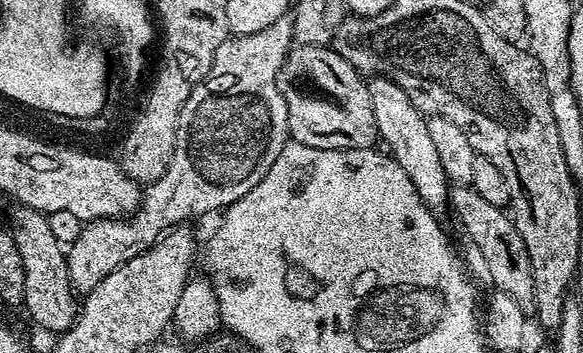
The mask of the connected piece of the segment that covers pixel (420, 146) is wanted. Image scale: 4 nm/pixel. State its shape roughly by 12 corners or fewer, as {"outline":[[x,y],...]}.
{"outline":[[387,78],[366,87],[381,145],[422,203],[441,211],[451,183],[427,115]]}

